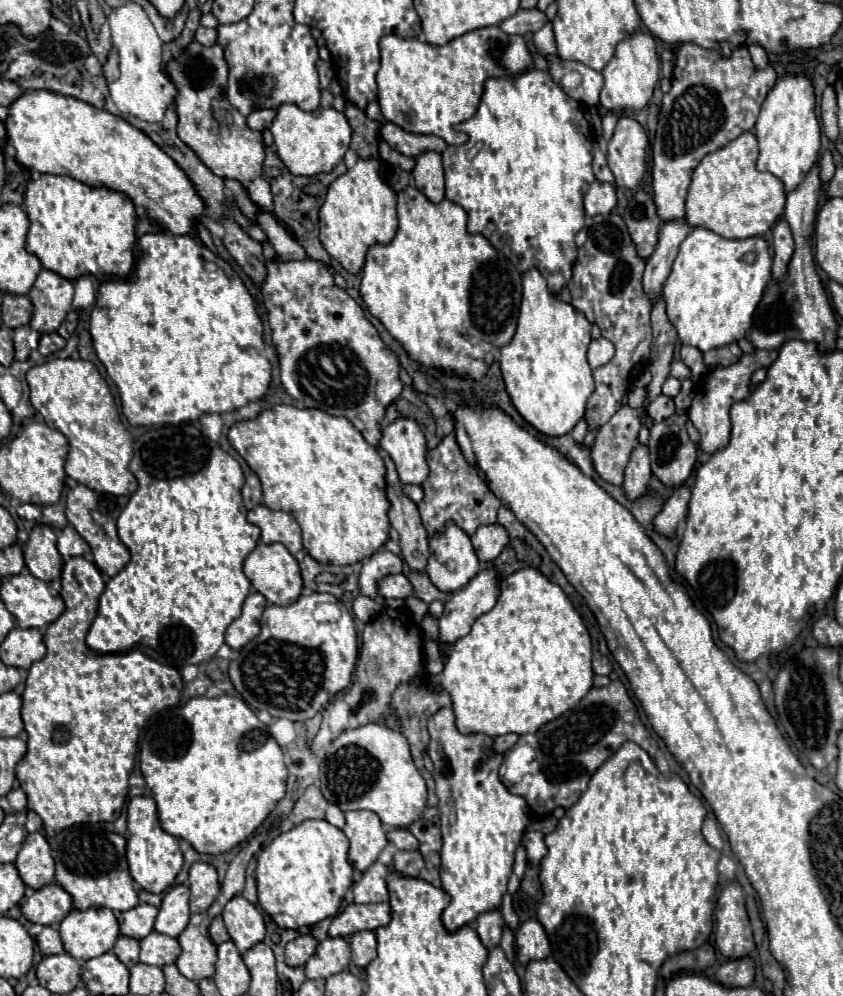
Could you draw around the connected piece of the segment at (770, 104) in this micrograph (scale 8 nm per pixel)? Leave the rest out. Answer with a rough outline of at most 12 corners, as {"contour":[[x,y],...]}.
{"contour":[[785,76],[767,94],[757,170],[793,192],[819,160],[813,84]]}

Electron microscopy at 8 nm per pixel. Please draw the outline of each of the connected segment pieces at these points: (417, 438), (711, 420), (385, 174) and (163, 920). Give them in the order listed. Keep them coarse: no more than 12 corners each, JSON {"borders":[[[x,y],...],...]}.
{"borders":[[[397,418],[379,444],[395,462],[401,484],[429,474],[425,436],[417,422]],[[755,350],[695,384],[687,412],[713,454],[729,444],[729,408],[779,350]],[[353,104],[343,112],[353,128],[351,150],[377,158],[379,174],[389,180],[391,166],[381,160],[377,142],[381,122]],[[189,888],[167,890],[155,930],[177,938],[189,922]]]}

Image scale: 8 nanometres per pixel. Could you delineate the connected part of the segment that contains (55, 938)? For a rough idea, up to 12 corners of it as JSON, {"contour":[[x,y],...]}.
{"contour":[[43,926],[37,946],[45,956],[61,954],[59,930]]}

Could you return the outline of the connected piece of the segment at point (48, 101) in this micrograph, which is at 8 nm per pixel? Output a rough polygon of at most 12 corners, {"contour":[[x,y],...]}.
{"contour":[[49,90],[9,104],[21,166],[123,192],[173,234],[203,212],[123,118]]}

